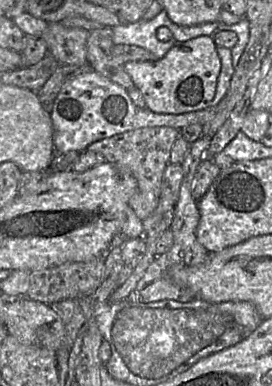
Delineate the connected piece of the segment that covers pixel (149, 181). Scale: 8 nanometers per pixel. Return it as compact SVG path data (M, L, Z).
M167 126L143 127L93 142L85 151L101 154L107 162L113 164L121 172L135 177L137 188L129 200L129 205L137 217L144 221L158 205L162 177L170 163L171 149L180 134L180 129Z

